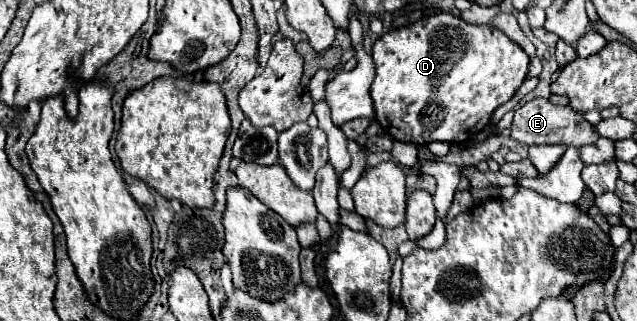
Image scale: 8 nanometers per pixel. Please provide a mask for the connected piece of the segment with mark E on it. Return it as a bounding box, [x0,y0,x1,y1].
[510,98,600,148]

